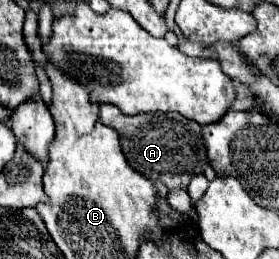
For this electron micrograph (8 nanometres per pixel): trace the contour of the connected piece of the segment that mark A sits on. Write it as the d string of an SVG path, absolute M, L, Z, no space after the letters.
M100 104L100 122L114 128L120 134L122 152L128 164L150 180L160 180L172 188L186 188L192 174L200 174L208 164L206 148L202 140L202 126L174 112L148 112L138 116L126 116L112 104Z

